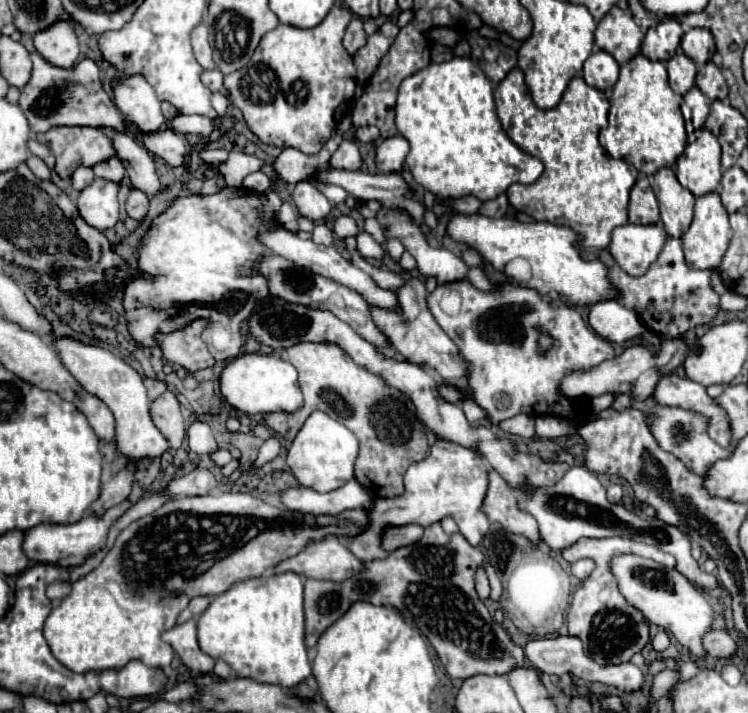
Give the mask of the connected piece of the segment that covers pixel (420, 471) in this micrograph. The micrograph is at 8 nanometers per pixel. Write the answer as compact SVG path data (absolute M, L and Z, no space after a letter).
M438 440L430 454L414 464L414 468L406 470L404 494L398 498L376 498L368 508L368 528L358 536L346 540L350 552L358 560L386 558L388 552L382 548L382 534L388 526L430 526L440 522L446 516L452 516L460 528L460 534L472 544L478 546L482 536L488 532L488 518L480 512L480 504L484 498L484 490L488 486L488 464L474 450L464 448L454 442Z

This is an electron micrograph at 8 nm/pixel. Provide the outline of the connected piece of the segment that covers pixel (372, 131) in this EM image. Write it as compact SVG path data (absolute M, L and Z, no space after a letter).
M360 126L356 130L356 140L358 142L376 142L380 138L380 132L376 126Z

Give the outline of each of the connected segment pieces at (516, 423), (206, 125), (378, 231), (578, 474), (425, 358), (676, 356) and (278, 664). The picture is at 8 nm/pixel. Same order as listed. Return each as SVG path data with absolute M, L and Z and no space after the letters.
M518 414L514 418L508 418L504 422L500 422L500 428L508 434L516 434L522 438L532 438L534 436L534 420L526 414Z
M179 115L171 120L171 128L183 134L204 134L210 136L218 126L211 119L198 115Z
M368 218L366 222L364 222L364 230L378 242L378 244L384 244L386 242L386 236L384 236L384 230L382 230L382 226L378 224L378 220L376 218Z
M574 464L560 482L554 486L540 486L540 488L518 488L518 508L532 514L540 528L540 538L552 548L562 550L564 546L570 546L582 536L588 538L608 538L608 536L626 536L636 542L652 544L658 550L664 550L672 554L678 562L678 570L684 570L684 576L694 582L694 576L698 568L698 562L690 554L690 540L676 528L670 526L658 518L644 518L634 510L626 510L622 504L612 504L606 498L606 488L598 480L594 472L590 472L586 466Z
M420 278L400 286L396 290L398 296L398 306L400 310L390 310L390 308L380 308L380 306L370 306L370 314L376 322L376 326L388 336L388 340L394 344L394 348L406 356L408 360L422 364L424 368L432 368L440 374L440 378L452 386L458 386L460 390L466 392L468 386L468 364L460 358L456 344L448 338L448 334L438 326L438 322L432 318L428 306L426 306L426 288Z
M682 338L676 340L664 340L662 342L662 350L658 354L654 354L648 346L630 346L626 348L618 358L606 360L590 370L576 370L576 372L568 372L562 382L560 382L560 394L564 394L566 398L592 398L600 396L607 392L614 394L626 394L634 400L646 400L652 396L652 390L658 382L660 376L674 372L686 354L686 344Z
M294 572L260 576L236 582L230 590L216 596L204 614L198 618L198 644L212 656L226 660L236 676L252 678L264 684L276 684L282 688L292 688L312 674L308 660L308 650L304 642L304 600L302 600L302 578Z

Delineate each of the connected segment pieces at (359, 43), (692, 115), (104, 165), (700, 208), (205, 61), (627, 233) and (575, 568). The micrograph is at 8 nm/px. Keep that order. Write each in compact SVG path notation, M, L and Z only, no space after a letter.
M352 18L352 22L346 28L344 34L344 48L348 54L354 54L356 50L360 50L366 42L366 32L362 28L362 20L360 18Z
M694 86L692 90L688 90L688 94L684 94L680 109L684 120L690 121L694 130L698 130L704 124L706 116L708 116L710 98Z
M112 156L112 158L108 158L108 160L102 160L102 162L94 164L92 170L94 170L96 176L108 178L108 180L112 180L112 182L120 182L122 176L124 176L124 166L122 166L122 162L120 162L116 156Z
M716 192L704 194L700 198L696 198L696 206L694 206L694 220L690 224L690 228L686 230L686 234L682 236L682 248L684 248L684 256L686 262L692 268L708 268L708 270L716 270L720 266L720 258L724 256L728 242L732 238L732 228L728 224L728 212L724 210L720 196Z
M204 24L196 26L192 32L192 50L196 60L206 68L206 70L216 70L216 64L212 60L212 46L208 42L208 28Z
M624 224L612 232L610 254L614 262L630 276L642 276L648 266L658 258L666 242L664 226Z
M578 560L578 562L574 562L572 568L570 568L572 576L578 578L578 580L588 578L588 574L590 574L592 570L594 570L594 562L592 562L592 560Z

